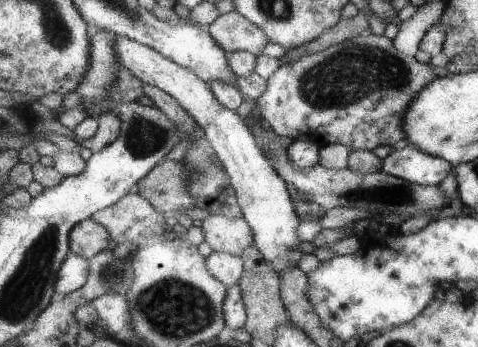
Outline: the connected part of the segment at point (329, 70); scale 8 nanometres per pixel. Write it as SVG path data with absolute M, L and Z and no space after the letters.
M369 30L292 63L284 62L266 79L266 89L256 102L267 124L278 136L285 136L289 143L313 141L321 147L339 143L353 151L374 151L387 145L402 145L406 135L404 114L412 106L412 100L437 78L431 64L406 55L387 36L378 36Z

